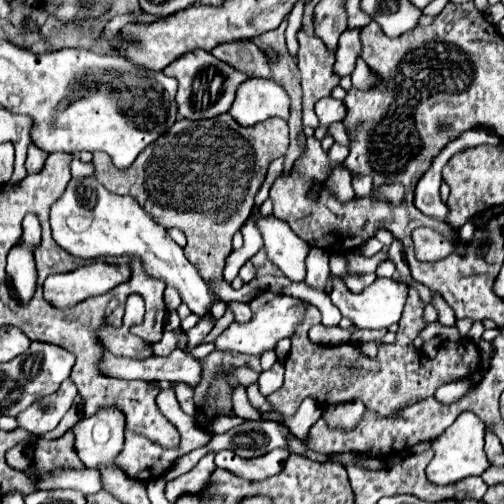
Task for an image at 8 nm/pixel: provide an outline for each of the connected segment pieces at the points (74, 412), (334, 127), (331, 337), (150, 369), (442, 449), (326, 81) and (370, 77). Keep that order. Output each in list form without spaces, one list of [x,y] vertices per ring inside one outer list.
[[[76,398],[76,404],[70,408],[70,410],[66,413],[66,415],[61,420],[62,423],[52,430],[52,432],[48,432],[44,438],[56,438],[56,436],[62,436],[64,432],[67,432],[78,420],[80,420],[80,412],[78,412],[78,406],[80,406],[80,398]]]
[[[334,122],[328,126],[328,136],[334,138],[336,144],[342,144],[342,146],[350,146],[350,138],[348,138],[348,130],[344,126],[344,122]]]
[[[318,324],[318,326],[310,328],[308,336],[316,344],[344,344],[344,342],[350,342],[350,338],[352,338],[354,332],[356,332],[356,326],[340,328],[340,326]]]
[[[176,348],[168,356],[148,356],[144,360],[118,358],[114,354],[104,354],[100,364],[108,376],[116,378],[140,378],[140,380],[174,380],[188,386],[196,386],[200,380],[200,364],[186,350]]]
[[[462,412],[456,422],[432,442],[434,458],[426,466],[428,480],[434,484],[452,484],[460,482],[466,476],[480,476],[490,466],[484,454],[484,428],[486,426],[478,416],[474,416],[472,412]]]
[[[302,30],[298,34],[298,70],[302,74],[302,124],[304,126],[312,126],[318,128],[320,120],[314,112],[314,104],[326,96],[332,94],[332,90],[340,84],[340,76],[334,72],[334,62],[336,62],[336,54],[318,38],[318,36],[306,36]]]
[[[360,58],[356,62],[356,68],[352,72],[352,84],[358,88],[358,90],[368,90],[370,84],[376,84],[376,76],[372,72],[372,68],[368,64],[364,64],[364,60]]]

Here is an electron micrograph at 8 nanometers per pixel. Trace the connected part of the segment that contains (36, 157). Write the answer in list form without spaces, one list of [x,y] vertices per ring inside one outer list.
[[[34,144],[28,148],[28,156],[26,156],[26,170],[28,170],[28,174],[36,174],[36,172],[40,172],[42,168],[44,168],[44,162],[46,162],[46,158],[48,158],[48,152],[42,152],[40,148],[36,148]]]

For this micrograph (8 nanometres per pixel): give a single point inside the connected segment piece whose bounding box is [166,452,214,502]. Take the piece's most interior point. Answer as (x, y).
(198, 478)

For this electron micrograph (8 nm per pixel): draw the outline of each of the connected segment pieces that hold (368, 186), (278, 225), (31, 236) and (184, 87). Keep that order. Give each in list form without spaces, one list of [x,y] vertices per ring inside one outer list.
[[[352,174],[352,188],[356,196],[368,196],[372,190],[372,176],[362,176],[362,174]]]
[[[254,208],[252,220],[264,238],[264,250],[268,260],[274,262],[290,280],[302,282],[306,274],[304,258],[310,246],[300,240],[284,220],[272,214],[262,216],[260,208]]]
[[[28,214],[22,222],[22,236],[18,246],[8,252],[8,278],[12,282],[14,296],[26,304],[36,292],[36,262],[34,250],[40,244],[40,224],[34,214]]]
[[[200,48],[176,58],[172,64],[168,64],[164,68],[164,74],[178,78],[178,94],[176,94],[178,114],[182,118],[190,118],[190,120],[214,118],[222,112],[228,112],[232,106],[232,100],[234,100],[236,86],[240,82],[244,82],[244,78],[248,78],[248,76],[244,76],[244,72],[232,70],[228,64],[216,60],[210,52],[200,50]]]

